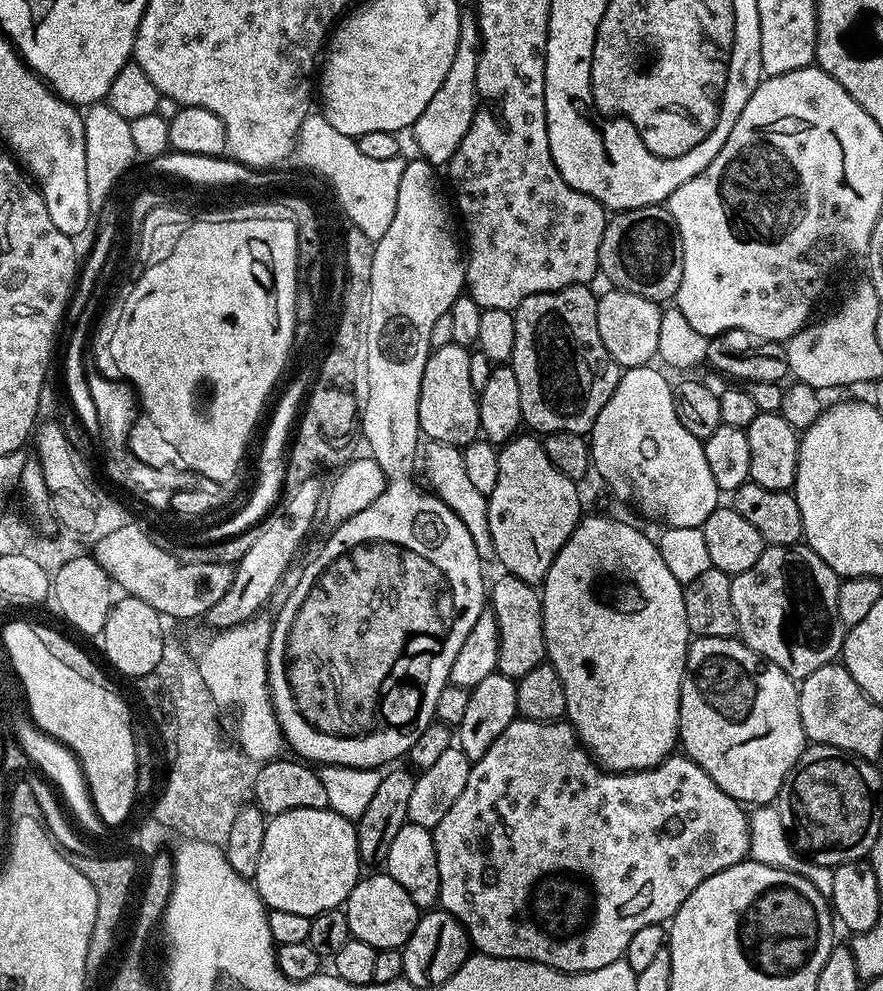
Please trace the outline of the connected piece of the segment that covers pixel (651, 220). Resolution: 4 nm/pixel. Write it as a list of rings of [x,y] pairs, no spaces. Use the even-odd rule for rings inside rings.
[[[659,204],[617,211],[607,221],[597,252],[599,271],[612,283],[609,285],[613,289],[638,294],[647,300],[668,302],[682,282],[684,255],[678,222],[674,222],[667,207]]]

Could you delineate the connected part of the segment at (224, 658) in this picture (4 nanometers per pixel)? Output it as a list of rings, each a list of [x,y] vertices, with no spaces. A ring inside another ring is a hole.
[[[257,614],[232,628],[222,628],[198,655],[202,679],[217,709],[229,708],[236,715],[236,740],[239,751],[259,762],[277,759],[286,741],[272,709],[268,692],[268,647],[272,637],[271,615]]]

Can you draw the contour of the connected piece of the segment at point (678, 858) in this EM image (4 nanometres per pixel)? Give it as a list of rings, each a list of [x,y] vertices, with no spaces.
[[[517,718],[494,738],[494,746],[474,761],[466,786],[458,794],[458,802],[446,810],[446,818],[438,822],[432,832],[434,850],[438,854],[438,878],[440,879],[439,907],[449,912],[466,930],[471,947],[477,953],[511,960],[533,960],[560,972],[589,972],[602,970],[623,957],[630,938],[642,930],[642,926],[664,924],[671,921],[676,911],[714,874],[730,866],[740,864],[750,856],[749,813],[726,790],[718,790],[714,778],[702,770],[690,757],[683,754],[667,756],[656,768],[645,772],[609,772],[600,767],[587,748],[580,743],[572,725],[564,720],[525,720]]]

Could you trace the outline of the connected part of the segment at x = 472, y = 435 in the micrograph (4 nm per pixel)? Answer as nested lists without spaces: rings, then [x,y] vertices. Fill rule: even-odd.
[[[450,343],[429,351],[428,361],[422,370],[422,386],[414,415],[420,423],[421,433],[428,440],[437,440],[463,449],[481,435],[480,402],[478,389],[470,382],[469,349]]]

